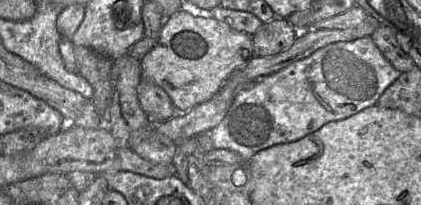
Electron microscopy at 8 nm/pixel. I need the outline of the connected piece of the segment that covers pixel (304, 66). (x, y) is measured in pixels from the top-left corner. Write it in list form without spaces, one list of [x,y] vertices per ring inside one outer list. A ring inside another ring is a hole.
[[[369,36],[352,41],[335,42],[265,77],[254,87],[240,91],[221,123],[208,133],[214,149],[231,150],[237,153],[243,162],[248,162],[261,150],[297,141],[328,122],[346,119],[376,105],[382,93],[400,74],[401,72],[384,57]]]

